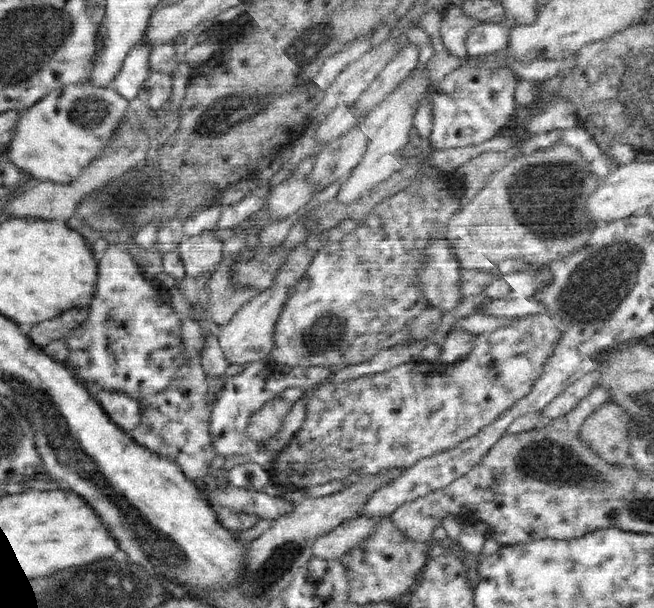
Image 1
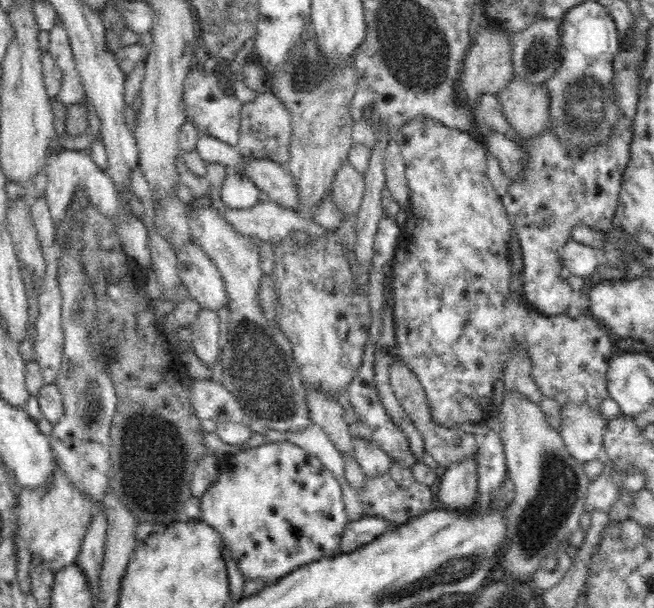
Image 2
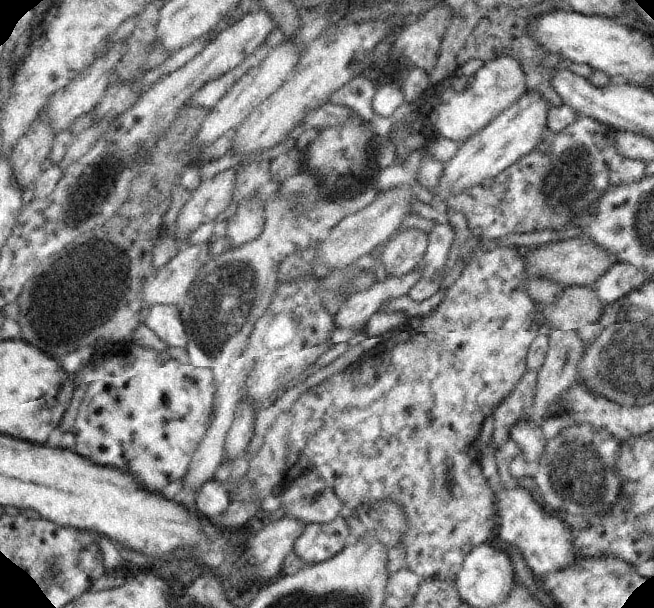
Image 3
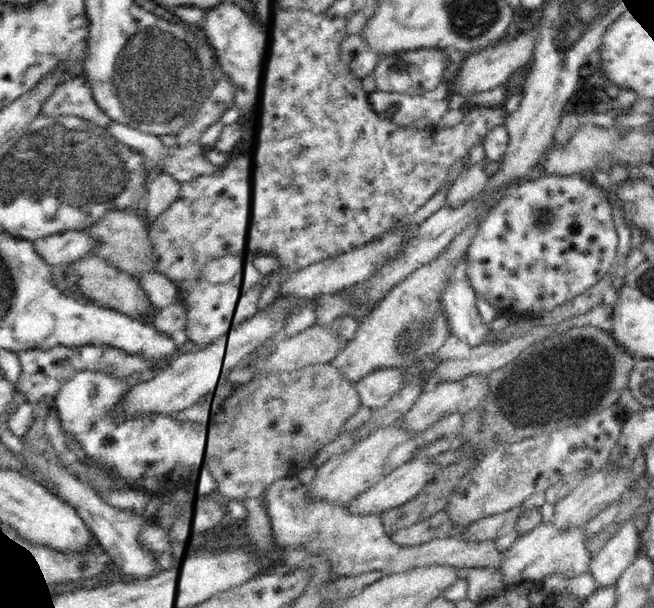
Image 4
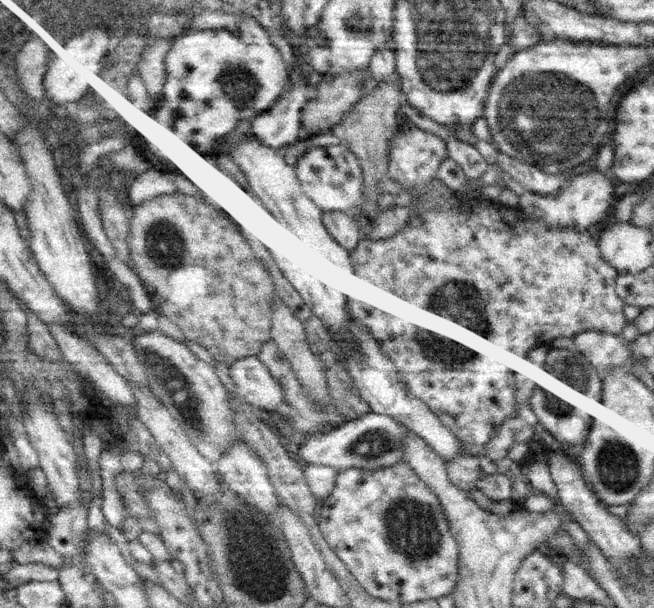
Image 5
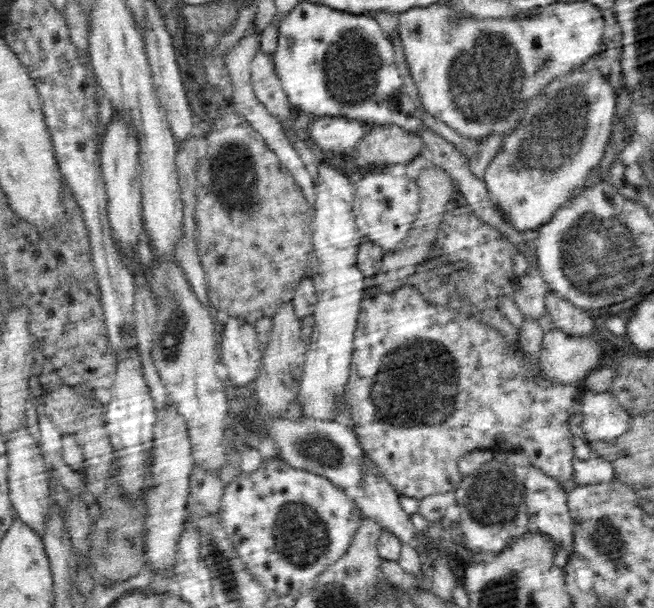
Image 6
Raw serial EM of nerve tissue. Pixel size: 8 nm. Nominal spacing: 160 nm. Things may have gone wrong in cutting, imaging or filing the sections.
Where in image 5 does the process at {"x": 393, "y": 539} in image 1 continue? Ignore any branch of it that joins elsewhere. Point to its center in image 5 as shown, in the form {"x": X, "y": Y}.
{"x": 466, "y": 289}

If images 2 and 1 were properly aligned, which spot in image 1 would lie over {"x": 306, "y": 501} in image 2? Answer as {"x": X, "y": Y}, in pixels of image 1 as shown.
{"x": 142, "y": 360}

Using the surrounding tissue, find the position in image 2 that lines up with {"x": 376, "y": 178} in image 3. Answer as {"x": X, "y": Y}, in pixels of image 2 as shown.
{"x": 274, "y": 175}

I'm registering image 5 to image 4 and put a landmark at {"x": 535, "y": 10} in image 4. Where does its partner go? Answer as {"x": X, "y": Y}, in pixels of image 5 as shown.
{"x": 623, "y": 514}

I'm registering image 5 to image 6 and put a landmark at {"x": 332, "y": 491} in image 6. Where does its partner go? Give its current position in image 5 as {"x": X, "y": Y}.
{"x": 417, "y": 473}

